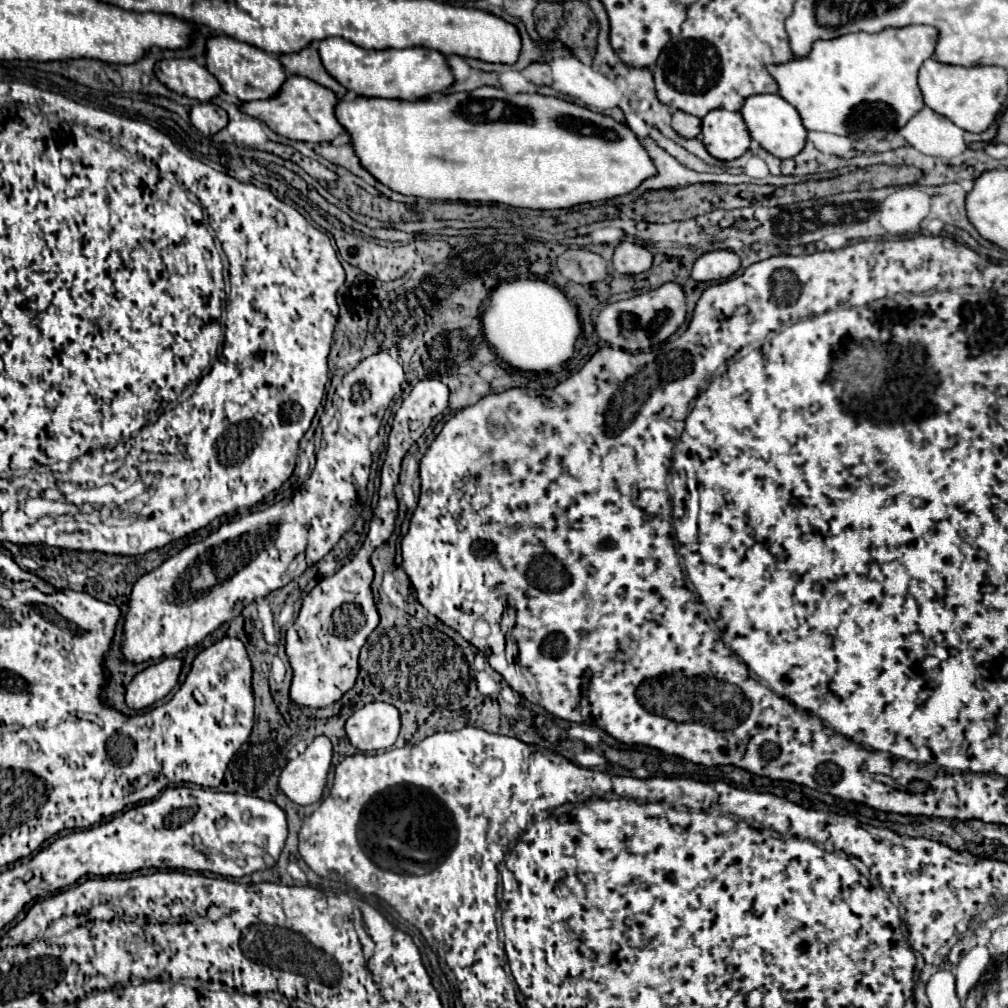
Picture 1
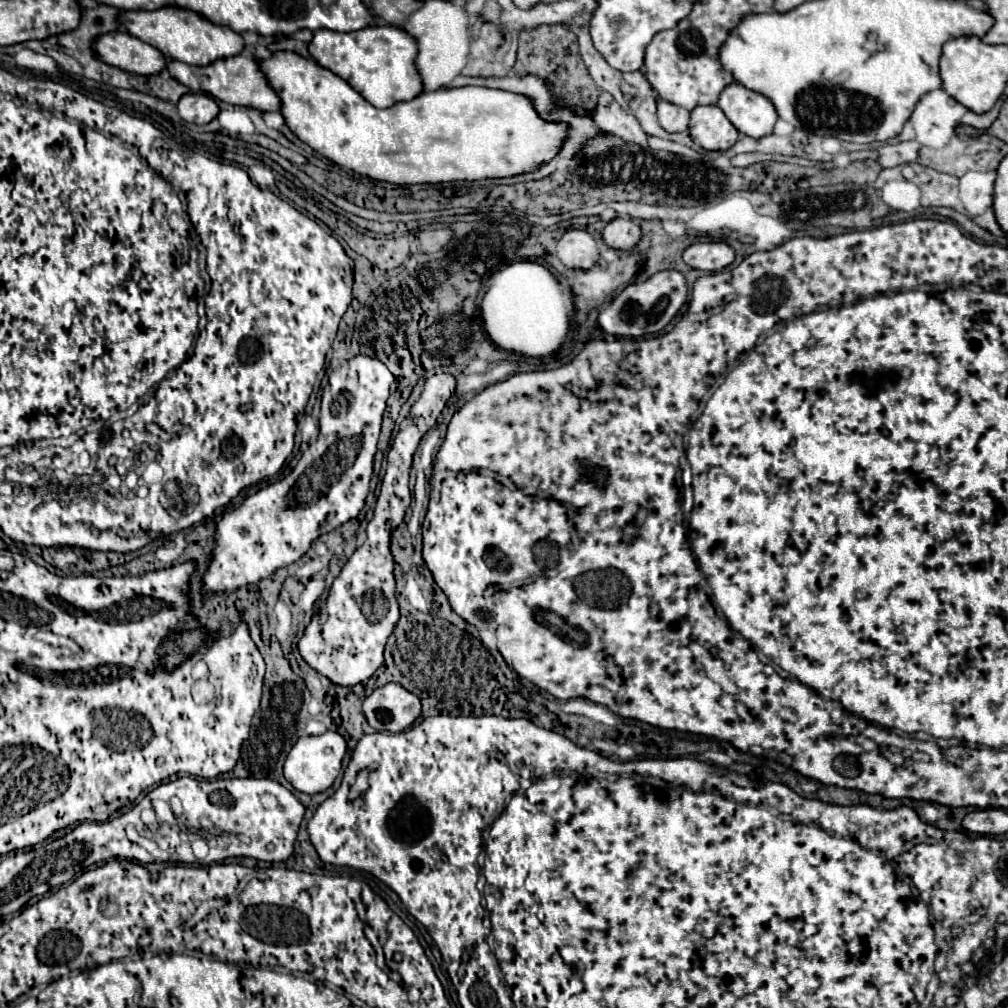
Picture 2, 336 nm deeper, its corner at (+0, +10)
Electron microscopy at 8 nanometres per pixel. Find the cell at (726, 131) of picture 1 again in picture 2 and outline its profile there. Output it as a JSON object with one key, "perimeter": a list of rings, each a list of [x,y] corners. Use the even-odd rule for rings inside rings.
{"perimeter":[[[696,106],[690,116],[690,136],[704,150],[728,150],[740,132],[718,106]]]}

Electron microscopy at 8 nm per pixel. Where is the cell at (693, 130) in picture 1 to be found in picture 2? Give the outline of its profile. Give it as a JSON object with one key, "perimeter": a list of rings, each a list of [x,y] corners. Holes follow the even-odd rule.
{"perimeter":[[[660,100],[658,102],[658,120],[660,120],[662,128],[668,132],[684,132],[684,130],[688,130],[690,112],[686,108]]]}

